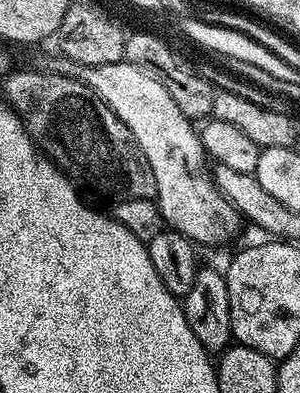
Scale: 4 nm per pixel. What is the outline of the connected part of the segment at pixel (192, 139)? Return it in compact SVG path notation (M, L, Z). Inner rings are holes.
M61 55L55 58L48 65L49 72L85 81L124 122L128 131L132 131L139 153L148 159L148 167L152 167L152 175L156 175L156 204L163 222L173 232L183 233L195 246L228 244L237 235L238 228L244 225L243 218L219 191L208 158L202 151L199 130L190 126L187 110L168 95L168 87L125 59L103 65L81 65Z

